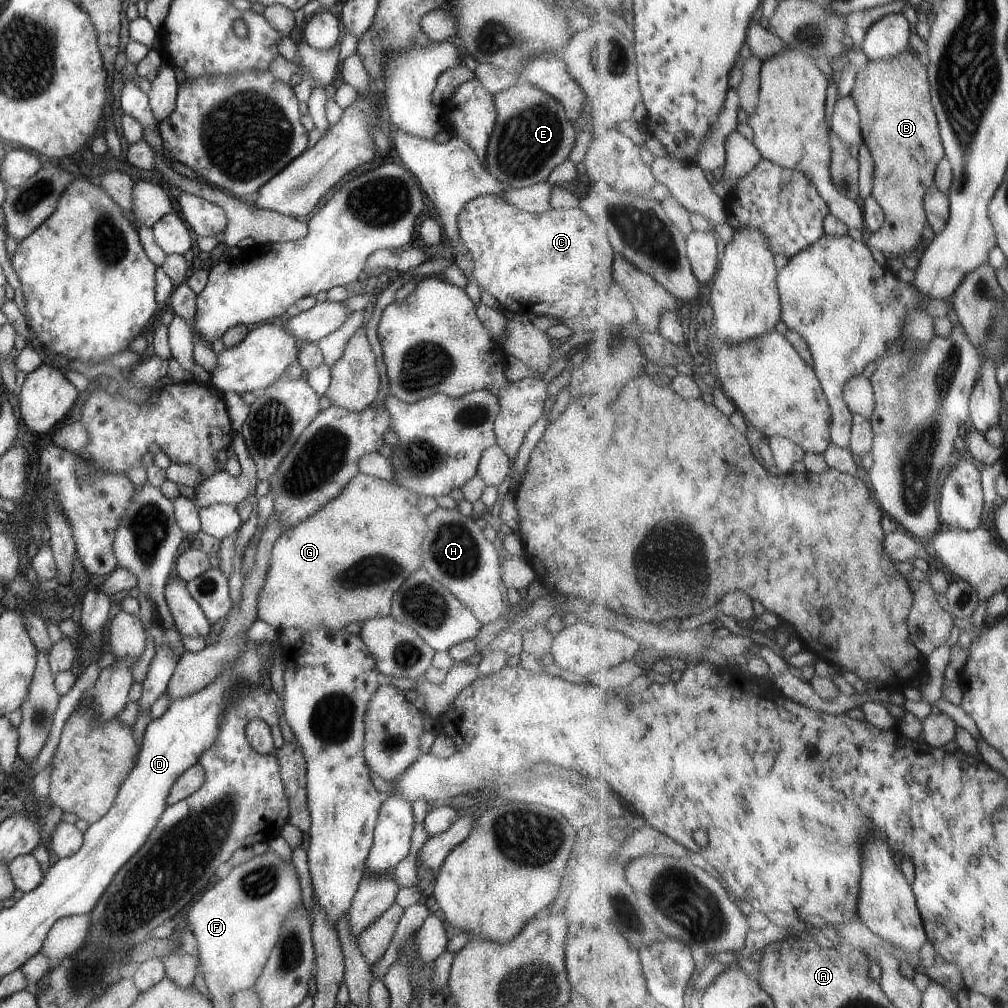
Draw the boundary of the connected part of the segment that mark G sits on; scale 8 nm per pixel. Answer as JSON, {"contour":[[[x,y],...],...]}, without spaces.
{"contour":[[[359,472],[355,473],[335,498],[323,504],[321,508],[312,512],[306,519],[300,520],[297,524],[281,531],[277,540],[273,543],[265,580],[256,598],[256,618],[262,620],[265,624],[269,624],[269,626],[273,626],[274,630],[280,633],[289,630],[289,628],[310,631],[317,627],[327,627],[333,630],[341,630],[349,622],[362,623],[367,619],[389,615],[393,593],[412,572],[415,572],[422,566],[421,543],[424,532],[427,530],[427,525],[425,515],[417,507],[418,497],[416,492],[403,488],[393,481],[381,480]]]}

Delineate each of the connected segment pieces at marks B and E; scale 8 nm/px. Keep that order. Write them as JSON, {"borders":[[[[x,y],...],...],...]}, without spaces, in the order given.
{"borders":[[[[915,33],[911,35],[910,47],[892,61],[869,60],[867,69],[855,78],[849,94],[854,98],[853,108],[860,116],[862,135],[875,164],[872,195],[886,214],[883,228],[879,232],[870,234],[866,244],[871,250],[880,250],[889,257],[904,257],[912,254],[917,244],[921,242],[923,230],[928,223],[924,198],[931,188],[936,186],[934,177],[936,168],[946,156],[940,122],[932,103],[929,70],[928,42],[921,40],[918,33]]],[[[518,81],[509,88],[492,96],[496,119],[485,149],[484,166],[503,186],[518,189],[539,181],[545,181],[548,174],[566,159],[571,149],[580,149],[582,139],[575,125],[566,117],[564,108],[552,96],[545,94],[531,83]]]]}

